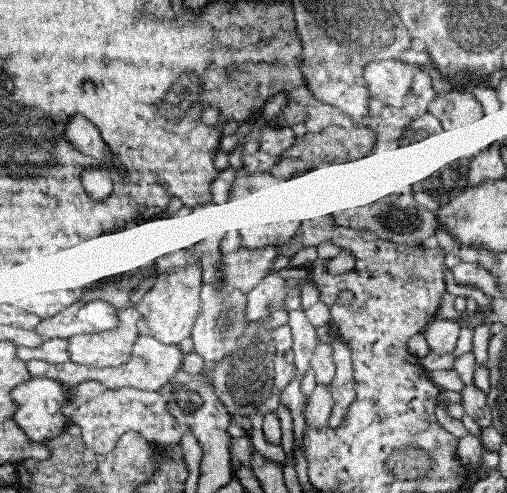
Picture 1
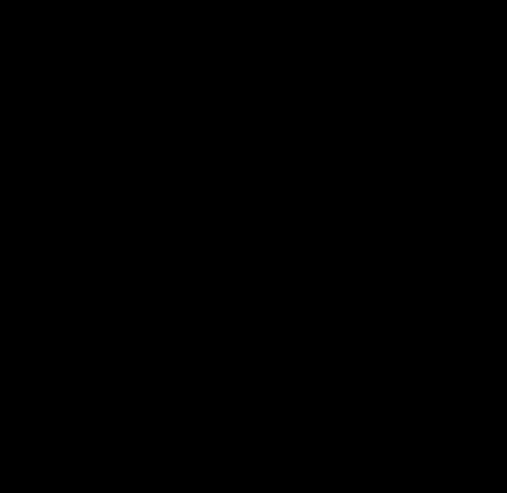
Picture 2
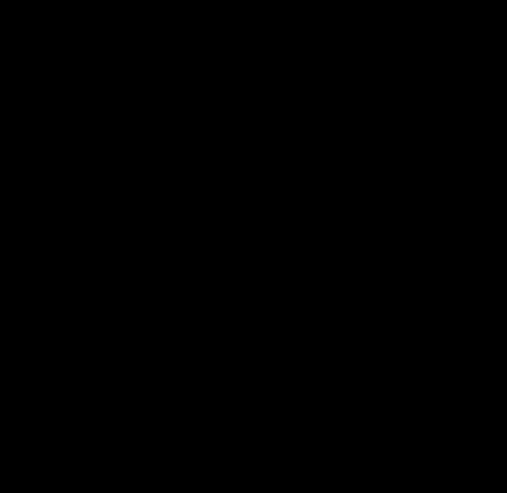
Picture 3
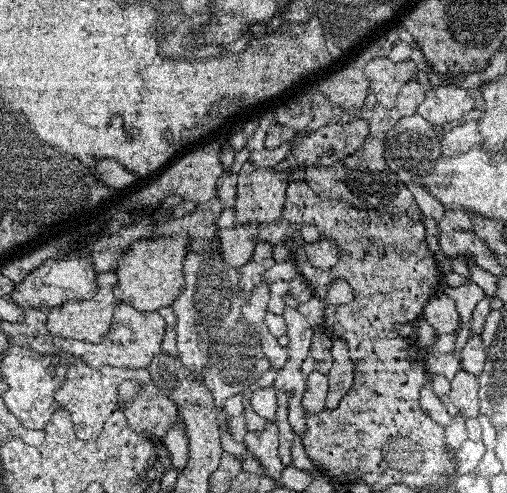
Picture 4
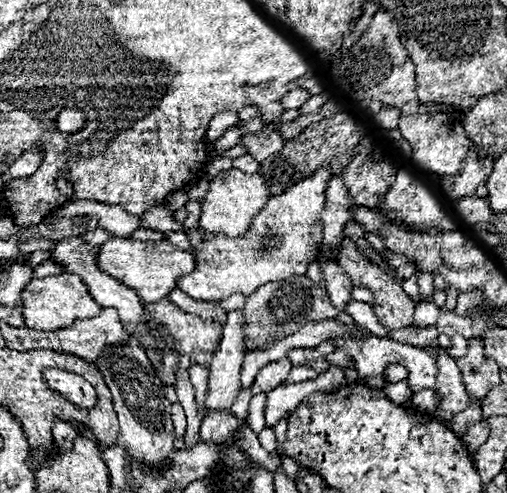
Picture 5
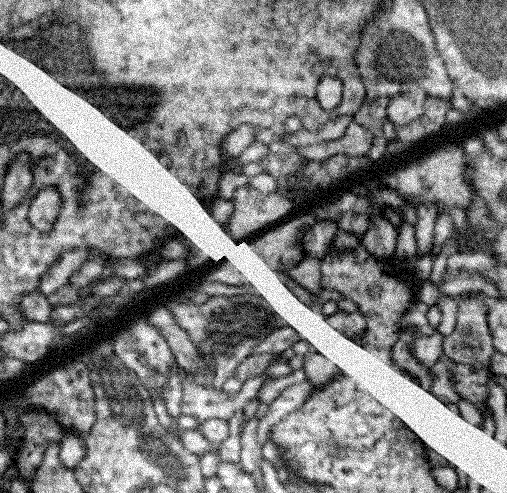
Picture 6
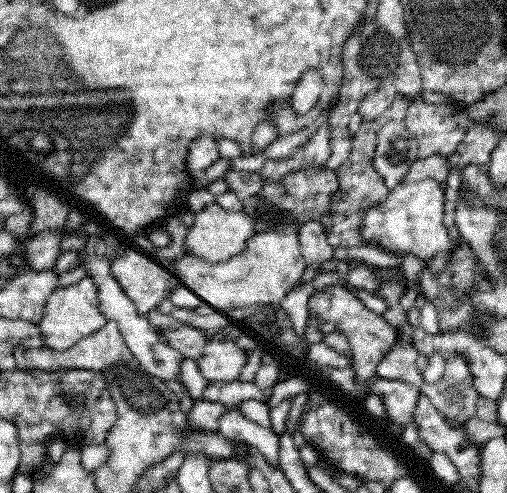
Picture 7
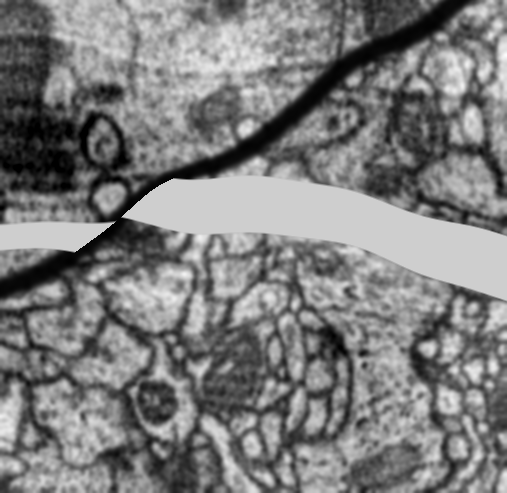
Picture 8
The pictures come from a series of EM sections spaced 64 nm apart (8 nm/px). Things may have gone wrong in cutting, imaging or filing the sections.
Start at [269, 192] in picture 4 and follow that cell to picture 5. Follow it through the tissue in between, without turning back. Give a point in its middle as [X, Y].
[232, 202]

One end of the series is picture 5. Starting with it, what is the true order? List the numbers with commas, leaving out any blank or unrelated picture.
5, 7, 6, 8, 1, 4

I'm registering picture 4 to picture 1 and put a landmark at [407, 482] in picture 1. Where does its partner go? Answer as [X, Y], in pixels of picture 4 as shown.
[395, 473]

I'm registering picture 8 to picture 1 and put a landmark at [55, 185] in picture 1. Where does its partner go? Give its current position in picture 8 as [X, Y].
[64, 213]

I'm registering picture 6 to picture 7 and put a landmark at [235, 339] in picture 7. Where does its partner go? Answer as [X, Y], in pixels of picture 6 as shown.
[213, 342]

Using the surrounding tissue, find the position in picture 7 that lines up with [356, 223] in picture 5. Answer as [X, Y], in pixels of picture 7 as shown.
[335, 262]

